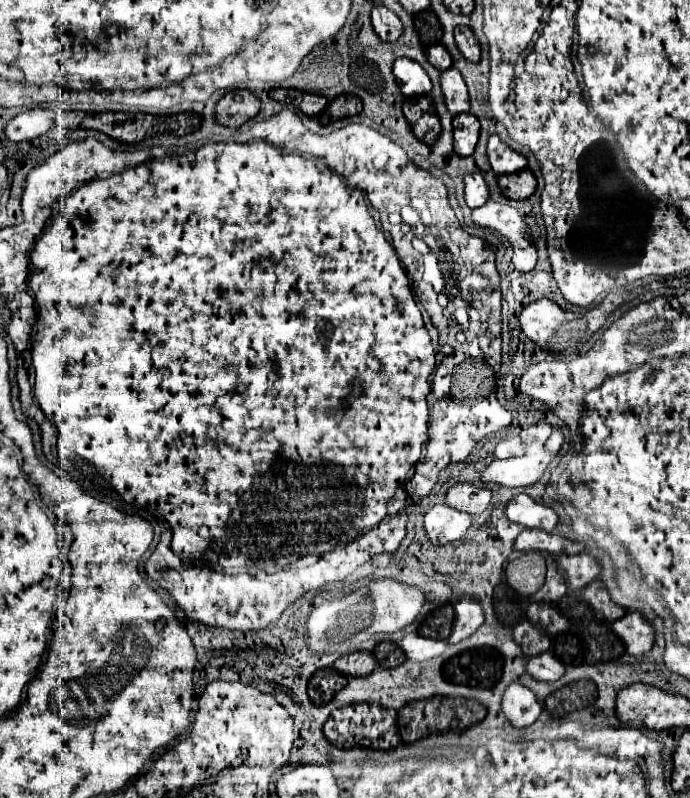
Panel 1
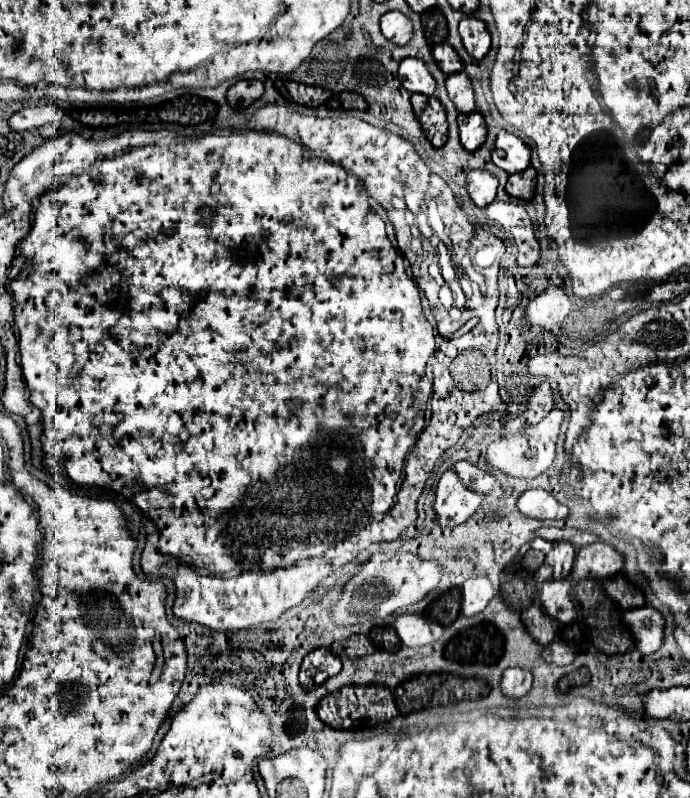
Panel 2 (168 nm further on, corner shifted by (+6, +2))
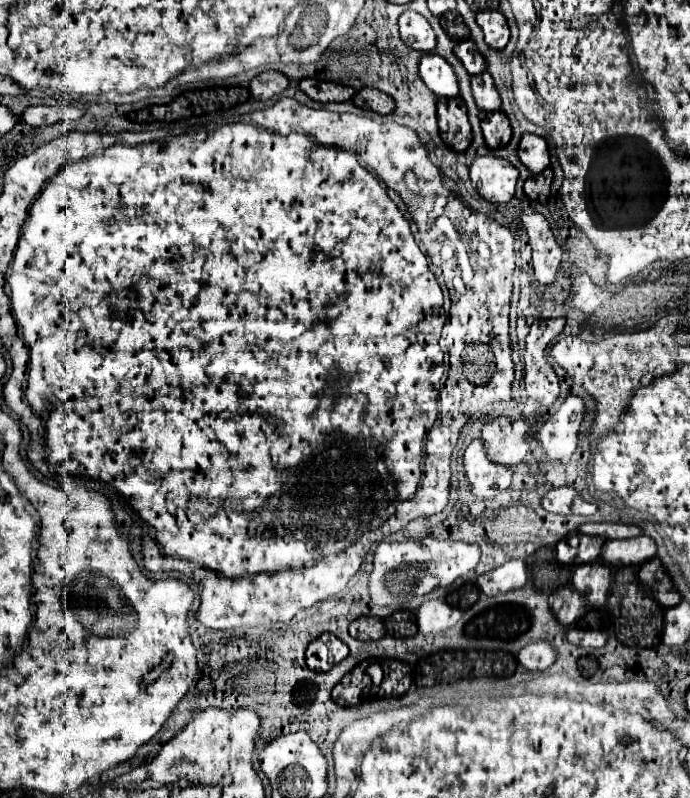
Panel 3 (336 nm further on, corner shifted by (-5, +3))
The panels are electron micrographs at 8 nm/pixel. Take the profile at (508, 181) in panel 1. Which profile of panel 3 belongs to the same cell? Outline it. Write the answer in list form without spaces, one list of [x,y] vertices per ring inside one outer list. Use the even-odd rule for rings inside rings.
[[[545,168],[545,170],[539,172],[539,174],[531,174],[531,176],[525,180],[525,194],[527,194],[531,200],[537,200],[537,202],[545,204],[547,198],[549,198],[551,180],[553,180],[553,170],[551,170],[551,168]]]

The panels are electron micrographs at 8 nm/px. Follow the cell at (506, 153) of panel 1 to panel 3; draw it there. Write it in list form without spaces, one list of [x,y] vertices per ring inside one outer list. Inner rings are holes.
[[[527,132],[523,134],[519,148],[517,148],[517,156],[531,174],[539,174],[541,170],[545,170],[549,166],[547,142],[545,142],[545,138],[541,138],[537,134],[527,134]]]

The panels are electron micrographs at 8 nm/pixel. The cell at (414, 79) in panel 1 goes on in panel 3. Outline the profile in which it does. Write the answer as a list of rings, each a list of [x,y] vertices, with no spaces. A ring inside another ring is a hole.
[[[433,52],[423,54],[419,62],[419,76],[433,94],[443,98],[457,96],[457,76],[447,60],[443,60],[441,56]]]

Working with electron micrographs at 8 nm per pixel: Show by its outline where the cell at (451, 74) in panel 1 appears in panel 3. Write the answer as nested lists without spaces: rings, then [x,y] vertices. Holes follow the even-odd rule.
[[[483,72],[471,78],[471,90],[473,90],[473,98],[477,108],[481,110],[499,110],[501,106],[501,98],[493,86],[493,78],[491,74]]]

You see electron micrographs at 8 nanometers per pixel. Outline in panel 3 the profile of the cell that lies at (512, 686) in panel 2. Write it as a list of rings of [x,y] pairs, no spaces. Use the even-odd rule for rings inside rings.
[[[533,642],[531,646],[525,646],[517,658],[527,672],[543,672],[555,662],[555,650],[551,650],[547,642]]]

